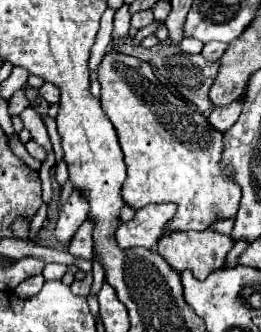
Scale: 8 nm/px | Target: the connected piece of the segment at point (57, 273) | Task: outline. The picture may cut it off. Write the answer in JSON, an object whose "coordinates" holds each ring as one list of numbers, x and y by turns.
{"coordinates":[[48,263,42,275,44,275,44,279,62,279,66,271,68,271,66,265,60,265,60,263]]}

